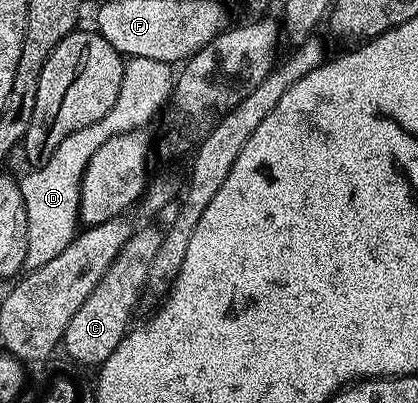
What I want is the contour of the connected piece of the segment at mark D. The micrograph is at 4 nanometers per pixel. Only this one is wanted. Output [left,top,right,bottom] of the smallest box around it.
[19,58,174,270]

